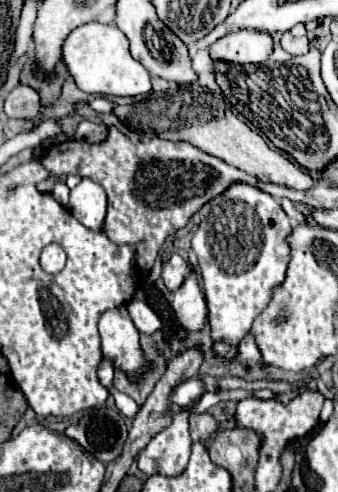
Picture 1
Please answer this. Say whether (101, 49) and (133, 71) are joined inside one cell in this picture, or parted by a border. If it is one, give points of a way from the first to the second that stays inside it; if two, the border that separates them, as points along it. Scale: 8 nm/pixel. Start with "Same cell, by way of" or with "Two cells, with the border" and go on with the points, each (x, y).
Same cell, by way of (117, 61)

